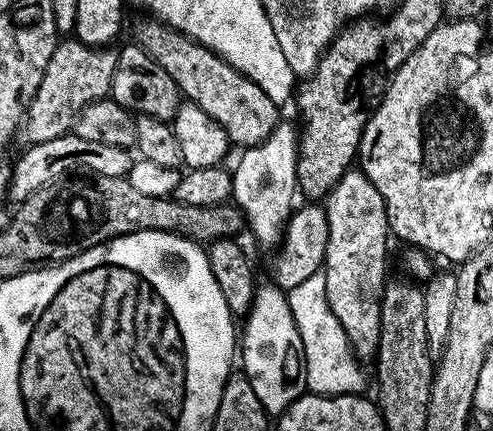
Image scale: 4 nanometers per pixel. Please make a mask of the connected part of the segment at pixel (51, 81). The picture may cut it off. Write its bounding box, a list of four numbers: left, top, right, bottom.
[21,37,118,144]

